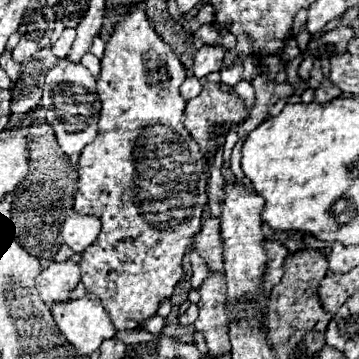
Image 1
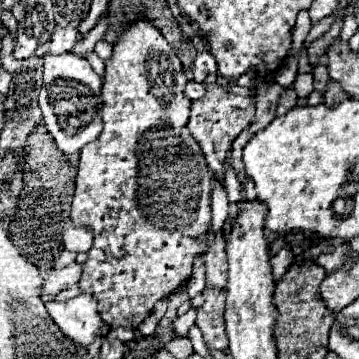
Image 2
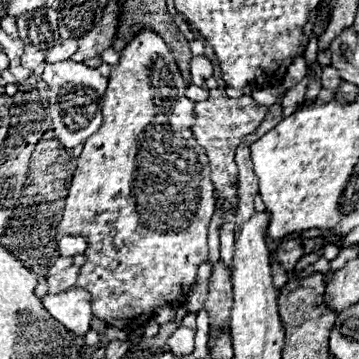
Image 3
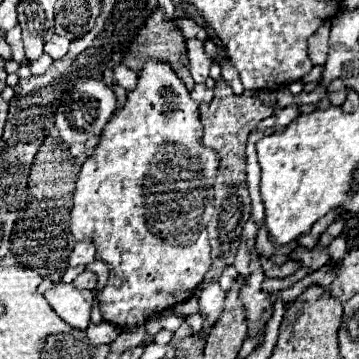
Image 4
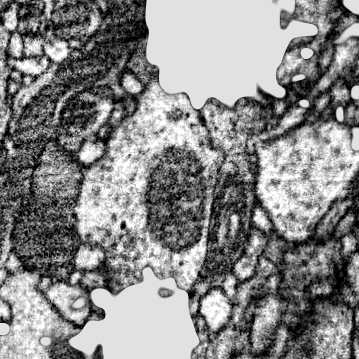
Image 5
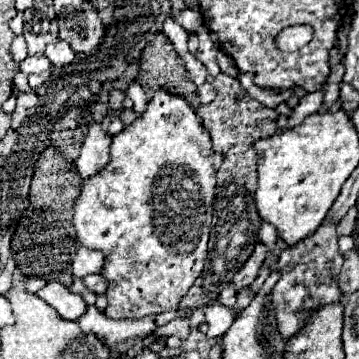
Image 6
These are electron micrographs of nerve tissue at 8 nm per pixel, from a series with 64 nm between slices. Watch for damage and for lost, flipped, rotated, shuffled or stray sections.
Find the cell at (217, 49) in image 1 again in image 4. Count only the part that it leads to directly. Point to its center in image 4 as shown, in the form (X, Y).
(200, 63)

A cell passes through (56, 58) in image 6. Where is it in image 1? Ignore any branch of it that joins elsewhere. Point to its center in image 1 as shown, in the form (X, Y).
(64, 45)

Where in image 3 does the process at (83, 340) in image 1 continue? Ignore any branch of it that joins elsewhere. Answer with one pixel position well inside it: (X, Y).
(72, 308)

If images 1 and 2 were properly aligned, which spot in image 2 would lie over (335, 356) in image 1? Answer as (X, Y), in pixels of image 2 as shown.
(336, 358)

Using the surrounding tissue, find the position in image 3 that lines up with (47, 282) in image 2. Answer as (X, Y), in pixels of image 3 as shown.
(41, 282)

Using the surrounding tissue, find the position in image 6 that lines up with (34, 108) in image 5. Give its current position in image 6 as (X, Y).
(34, 106)

